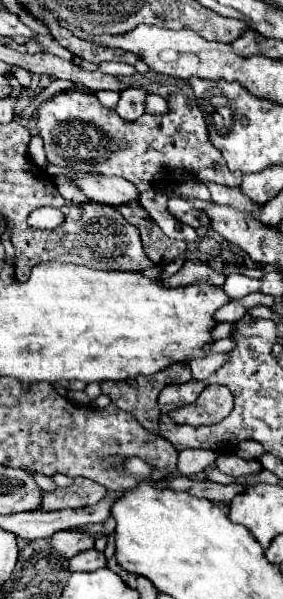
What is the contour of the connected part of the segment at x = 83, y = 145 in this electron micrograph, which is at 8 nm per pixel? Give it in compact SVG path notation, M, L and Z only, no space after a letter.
M79 89L57 93L39 107L39 135L45 141L47 161L59 163L59 167L77 167L75 171L117 175L131 181L139 191L151 189L151 181L159 177L159 165L169 171L183 167L203 183L215 181L239 187L241 173L229 171L221 151L209 143L207 125L195 101L181 91L171 93L167 101L171 107L169 115L145 113L135 121L125 121L101 105L93 93Z

